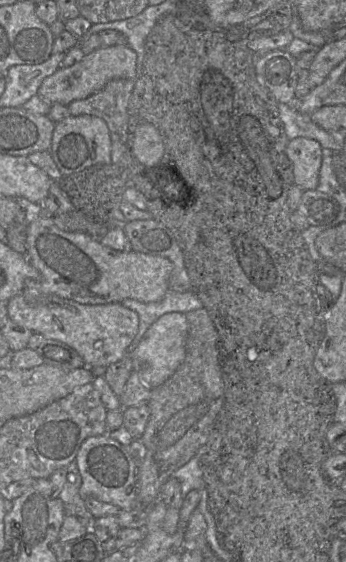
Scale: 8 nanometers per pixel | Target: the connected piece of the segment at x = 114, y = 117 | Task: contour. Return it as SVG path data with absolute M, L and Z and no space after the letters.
M113 79L91 96L67 105L70 115L91 115L103 119L111 139L111 163L118 162L129 147L128 104L133 79Z

